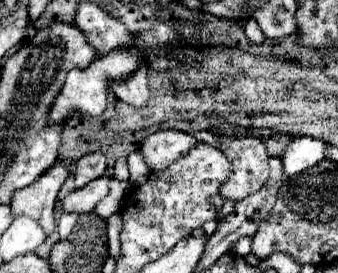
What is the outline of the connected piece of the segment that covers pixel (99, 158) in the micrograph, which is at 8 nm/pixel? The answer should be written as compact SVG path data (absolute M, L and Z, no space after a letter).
M101 151L97 153L89 153L83 155L77 161L77 169L75 169L75 187L85 187L87 183L91 183L93 179L99 179L105 175L107 169L107 159Z

